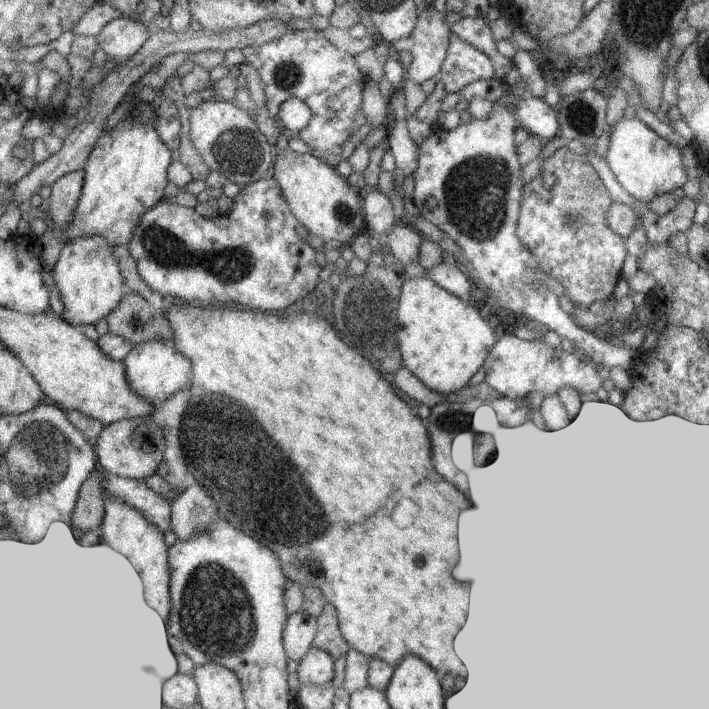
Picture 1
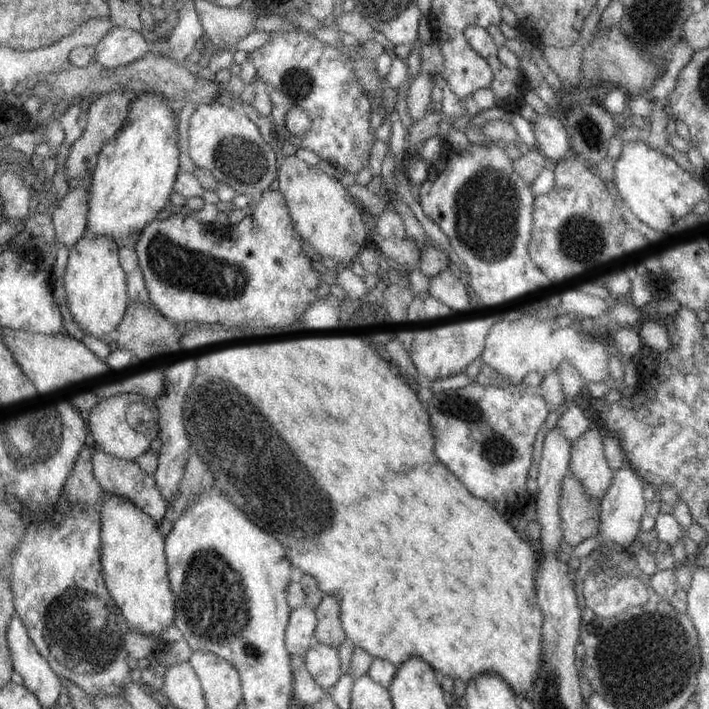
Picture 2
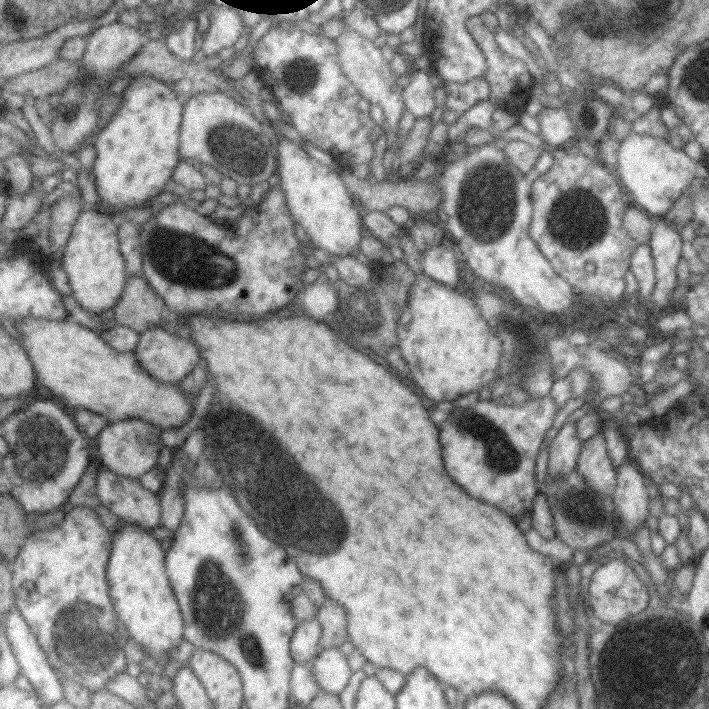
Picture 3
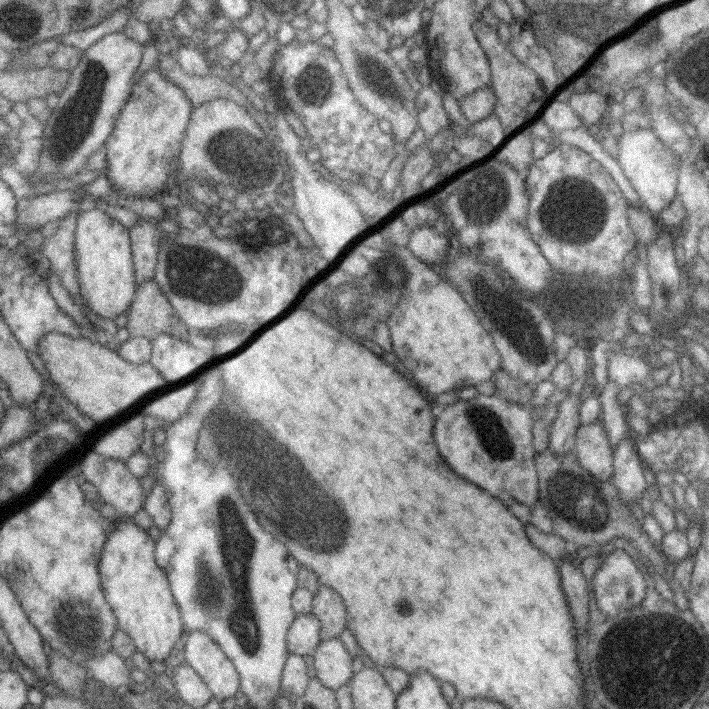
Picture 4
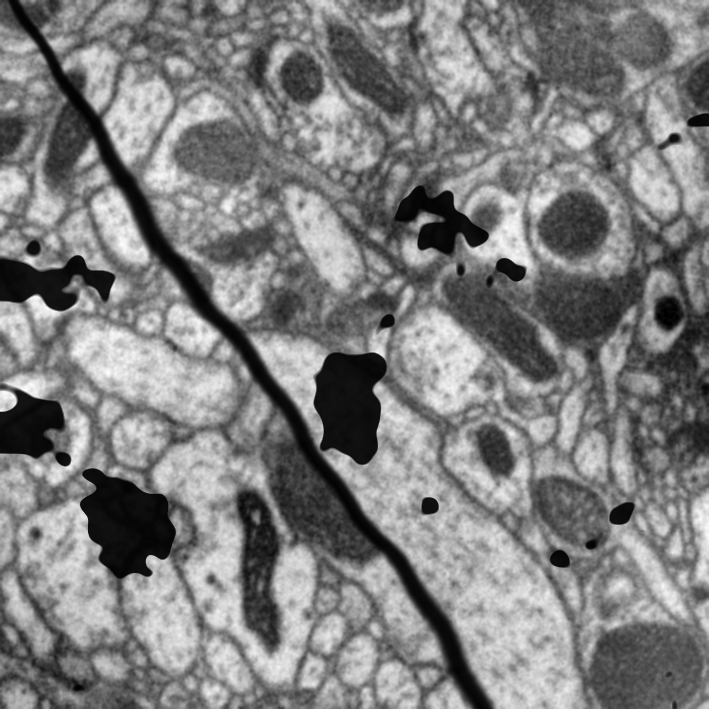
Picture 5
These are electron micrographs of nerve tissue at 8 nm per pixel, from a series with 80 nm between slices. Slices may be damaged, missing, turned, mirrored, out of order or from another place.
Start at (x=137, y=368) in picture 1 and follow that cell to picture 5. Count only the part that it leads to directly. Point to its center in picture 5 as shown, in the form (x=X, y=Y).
(x=198, y=336)

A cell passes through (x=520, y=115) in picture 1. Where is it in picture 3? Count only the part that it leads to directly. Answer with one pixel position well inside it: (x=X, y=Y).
(x=556, y=130)

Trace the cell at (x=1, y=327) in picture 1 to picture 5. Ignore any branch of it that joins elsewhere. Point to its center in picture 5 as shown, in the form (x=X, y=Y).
(x=146, y=372)

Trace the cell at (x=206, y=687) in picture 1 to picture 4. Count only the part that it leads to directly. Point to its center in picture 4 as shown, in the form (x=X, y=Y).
(x=218, y=673)

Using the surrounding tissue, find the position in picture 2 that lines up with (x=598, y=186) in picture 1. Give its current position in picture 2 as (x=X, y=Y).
(x=604, y=206)

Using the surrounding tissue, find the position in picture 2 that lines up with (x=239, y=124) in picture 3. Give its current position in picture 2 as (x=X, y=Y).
(x=241, y=133)

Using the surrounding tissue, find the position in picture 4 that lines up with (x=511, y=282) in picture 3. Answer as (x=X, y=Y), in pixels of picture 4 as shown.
(x=503, y=272)

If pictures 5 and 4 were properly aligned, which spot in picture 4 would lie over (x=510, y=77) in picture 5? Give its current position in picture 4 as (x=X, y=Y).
(x=521, y=82)

